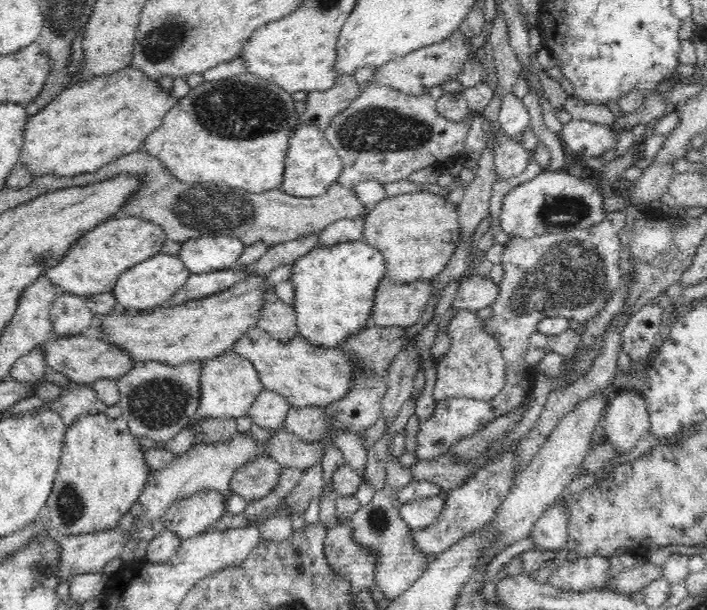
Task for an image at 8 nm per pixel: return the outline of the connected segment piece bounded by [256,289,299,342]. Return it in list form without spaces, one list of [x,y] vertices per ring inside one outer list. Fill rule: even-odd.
[[[272,289],[266,292],[266,302],[258,317],[256,326],[282,342],[290,342],[299,333],[294,307],[281,302]]]

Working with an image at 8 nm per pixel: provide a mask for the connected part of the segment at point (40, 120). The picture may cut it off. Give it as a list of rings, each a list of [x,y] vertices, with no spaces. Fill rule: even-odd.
[[[132,66],[120,69],[114,74],[93,77],[81,83],[76,83],[71,87],[68,86],[49,102],[47,104],[48,106],[40,110],[35,116],[28,118],[24,128],[24,138],[22,138],[22,150],[20,150],[20,154],[18,154],[18,163],[26,165],[26,167],[32,171],[34,178],[44,175],[74,176],[82,173],[94,172],[94,170],[98,170],[100,166],[104,166],[116,158],[140,151],[142,149],[142,142],[146,140],[146,136],[154,132],[158,126],[162,125],[166,114],[175,106],[176,102],[177,100],[174,99],[174,97],[170,97],[170,89],[162,89],[157,80],[150,79],[142,70]]]

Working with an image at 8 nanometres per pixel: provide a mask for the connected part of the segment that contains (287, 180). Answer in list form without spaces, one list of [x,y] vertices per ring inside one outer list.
[[[302,123],[290,134],[290,148],[286,150],[284,178],[280,190],[295,197],[312,198],[324,194],[330,184],[338,180],[342,172],[342,159],[336,149],[326,140],[324,133],[317,127]]]

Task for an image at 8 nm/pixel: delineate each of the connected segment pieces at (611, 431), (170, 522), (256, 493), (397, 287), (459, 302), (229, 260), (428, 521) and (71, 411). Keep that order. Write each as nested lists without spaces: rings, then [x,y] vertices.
[[[640,392],[620,393],[608,402],[604,416],[606,441],[622,454],[634,448],[650,430],[650,413]]]
[[[211,489],[190,495],[170,506],[159,521],[164,528],[187,540],[211,530],[227,513],[225,496]]]
[[[266,455],[260,456],[234,474],[230,489],[246,502],[260,500],[268,497],[278,485],[282,470],[274,459]]]
[[[384,274],[374,294],[374,308],[368,324],[382,328],[401,326],[407,330],[424,314],[432,289],[428,280],[396,283]]]
[[[472,274],[469,277],[464,277],[458,286],[455,298],[450,307],[456,310],[473,310],[477,311],[486,306],[492,306],[500,291],[499,284],[496,284],[490,277],[481,277]]]
[[[200,236],[182,242],[178,257],[191,273],[212,273],[235,266],[242,257],[245,244],[228,236]]]
[[[442,491],[440,496],[425,500],[414,500],[404,504],[400,508],[402,519],[412,530],[423,530],[433,526],[444,511],[446,505],[446,492]]]
[[[70,381],[70,384],[62,387],[64,387],[64,394],[58,400],[48,401],[47,408],[60,414],[66,426],[70,426],[80,416],[104,413],[107,408],[97,397],[91,385]]]

